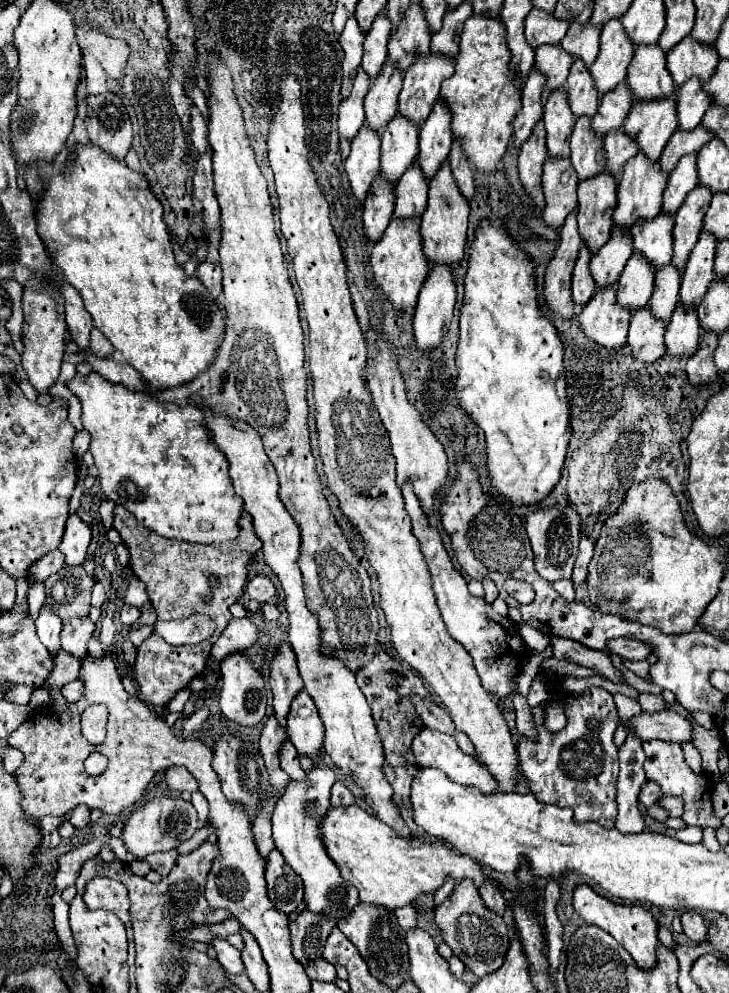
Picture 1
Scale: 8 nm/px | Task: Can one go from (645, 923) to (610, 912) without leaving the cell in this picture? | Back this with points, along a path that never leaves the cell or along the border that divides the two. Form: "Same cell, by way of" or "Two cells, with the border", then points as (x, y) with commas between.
Same cell, by way of (628, 919)

